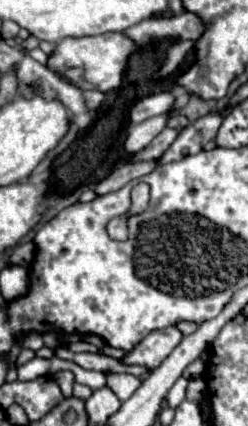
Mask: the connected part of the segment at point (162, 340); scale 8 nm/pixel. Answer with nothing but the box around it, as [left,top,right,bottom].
[123,326,183,370]

